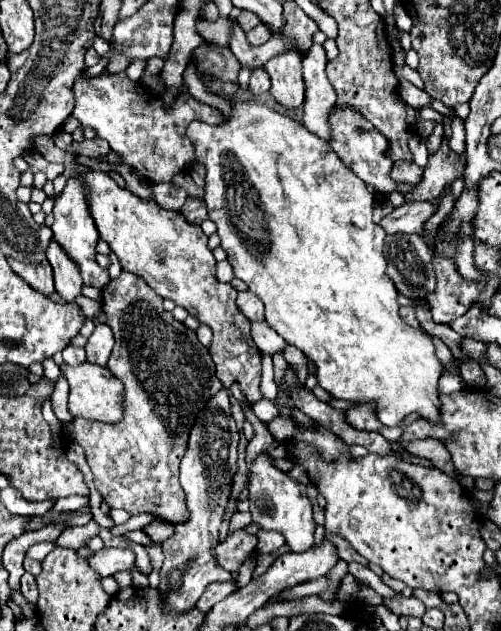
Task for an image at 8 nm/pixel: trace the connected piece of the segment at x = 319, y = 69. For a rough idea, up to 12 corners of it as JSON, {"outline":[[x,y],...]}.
{"outline":[[312,45],[304,65],[302,125],[330,139],[336,103],[326,77],[326,53]]}

